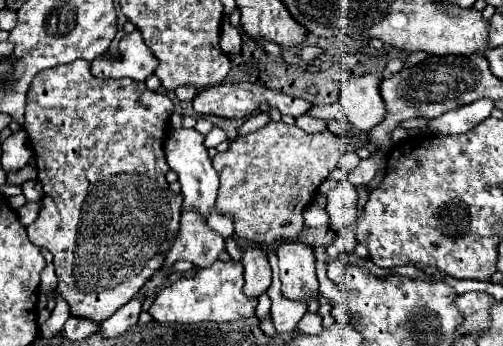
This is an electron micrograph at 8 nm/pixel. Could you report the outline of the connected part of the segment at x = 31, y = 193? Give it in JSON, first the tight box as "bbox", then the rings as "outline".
{"bbox":[22,179,42,201],"outline":[[[38,179],[26,181],[26,183],[22,185],[22,191],[24,191],[26,201],[40,201],[40,199],[42,199],[42,185],[38,183]]]}

